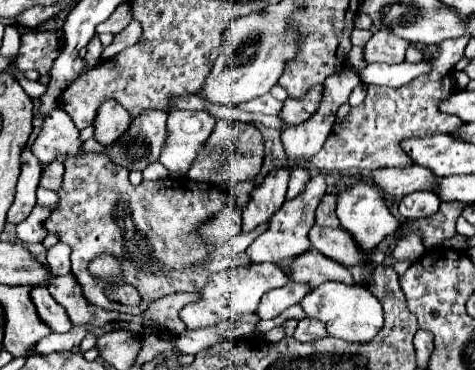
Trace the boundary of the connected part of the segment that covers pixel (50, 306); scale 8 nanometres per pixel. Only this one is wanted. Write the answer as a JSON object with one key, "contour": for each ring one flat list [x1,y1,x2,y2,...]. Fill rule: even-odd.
{"contour":[[35,287,31,291,31,299,37,307,39,317,57,333,67,333,73,325,65,313,65,309,61,309,61,305,57,305,57,301,53,301,53,297,49,295,49,291,45,287]]}

